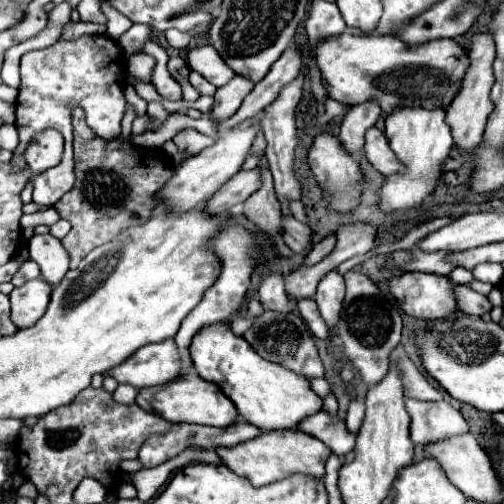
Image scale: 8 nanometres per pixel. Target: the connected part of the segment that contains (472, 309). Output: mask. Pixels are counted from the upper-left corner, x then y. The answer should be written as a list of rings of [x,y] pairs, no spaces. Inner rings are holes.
[[[456,286],[456,300],[460,302],[460,310],[464,314],[470,314],[470,316],[482,316],[486,312],[492,310],[492,304],[486,296],[474,292],[472,288],[468,286]]]

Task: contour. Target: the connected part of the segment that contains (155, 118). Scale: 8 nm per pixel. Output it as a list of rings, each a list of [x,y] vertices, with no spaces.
[[[158,102],[148,104],[148,118],[150,118],[148,130],[156,130],[156,128],[160,128],[160,126],[166,122],[168,116],[170,116],[170,114],[162,108],[162,104],[158,104]]]

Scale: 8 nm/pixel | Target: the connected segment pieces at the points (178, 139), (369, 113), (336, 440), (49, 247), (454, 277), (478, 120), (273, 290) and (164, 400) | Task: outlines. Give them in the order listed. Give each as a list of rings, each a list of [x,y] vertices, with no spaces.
[[[186,128],[186,130],[180,130],[176,136],[174,136],[174,142],[180,150],[186,150],[190,154],[198,154],[200,150],[204,150],[206,146],[212,146],[214,144],[214,138],[210,136],[204,136],[192,128]]]
[[[364,102],[348,110],[348,114],[342,120],[340,134],[338,134],[338,140],[348,154],[356,154],[362,150],[364,132],[376,124],[380,114],[382,110],[376,102]]]
[[[318,412],[314,416],[304,418],[298,428],[322,440],[340,458],[346,456],[356,444],[356,434],[346,430],[344,420],[340,420],[338,416],[330,416],[328,412]]]
[[[34,234],[28,240],[30,258],[40,266],[42,278],[49,284],[58,284],[68,272],[68,254],[58,238],[52,234]]]
[[[463,267],[455,268],[449,274],[449,278],[455,284],[468,284],[469,282],[471,282],[474,279],[474,277],[472,276],[472,273],[470,273],[470,271],[466,270]]]
[[[476,34],[472,38],[472,46],[468,48],[468,56],[470,56],[470,68],[466,70],[462,88],[458,92],[458,96],[452,100],[450,108],[446,110],[446,122],[452,130],[454,136],[454,146],[464,150],[464,152],[472,152],[480,140],[482,140],[482,132],[486,126],[486,118],[488,114],[494,110],[494,104],[490,100],[490,90],[494,84],[494,74],[492,74],[492,62],[494,62],[494,40],[490,34]]]
[[[280,272],[266,276],[260,284],[258,298],[264,304],[264,308],[268,308],[268,310],[288,312],[288,296],[284,290],[284,276]]]
[[[196,372],[174,378],[172,382],[166,382],[160,386],[150,386],[150,388],[140,390],[136,404],[148,412],[160,414],[168,422],[188,422],[188,424],[218,426],[218,428],[226,426],[228,428],[238,418],[238,410],[236,410],[234,402],[214,382],[202,380]]]

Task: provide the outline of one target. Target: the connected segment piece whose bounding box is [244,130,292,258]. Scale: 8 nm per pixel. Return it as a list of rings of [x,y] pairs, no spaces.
[[[260,130],[260,134],[256,134],[256,140],[252,144],[252,154],[260,156],[258,170],[260,170],[262,186],[260,186],[260,190],[256,190],[256,194],[252,194],[244,202],[244,214],[260,230],[266,230],[268,234],[272,234],[272,238],[274,238],[274,242],[278,246],[280,256],[282,258],[288,258],[292,252],[288,250],[288,246],[284,246],[282,236],[280,236],[280,214],[282,212],[280,212],[280,202],[278,202],[276,192],[274,192],[272,174],[268,170],[268,160],[264,156],[264,150],[266,150],[266,142],[264,142],[264,134]]]

